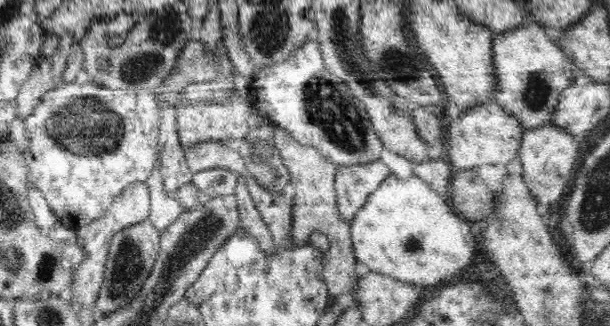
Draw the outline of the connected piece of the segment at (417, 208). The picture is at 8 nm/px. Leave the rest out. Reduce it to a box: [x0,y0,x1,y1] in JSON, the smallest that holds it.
[351,174,479,289]

